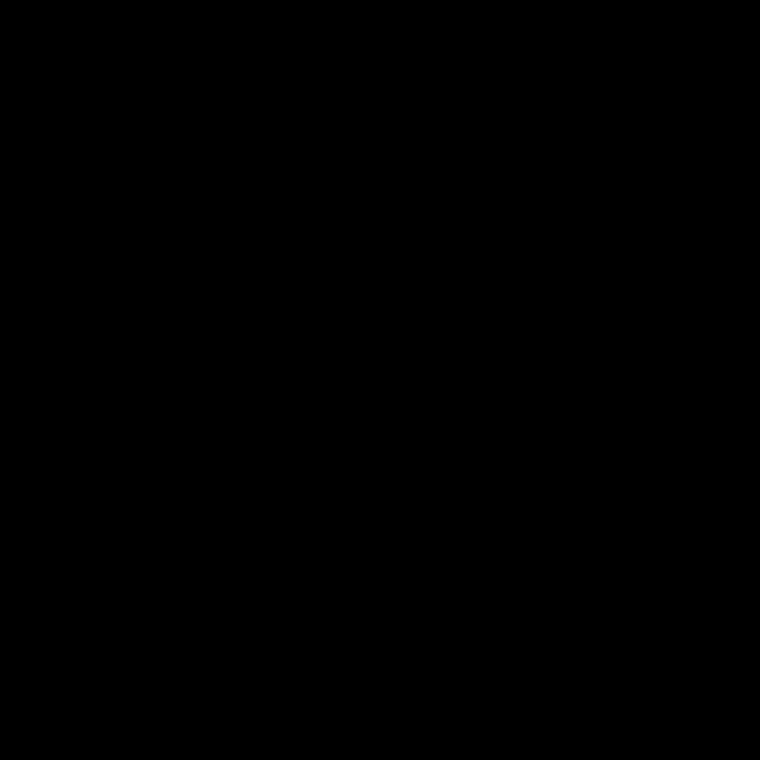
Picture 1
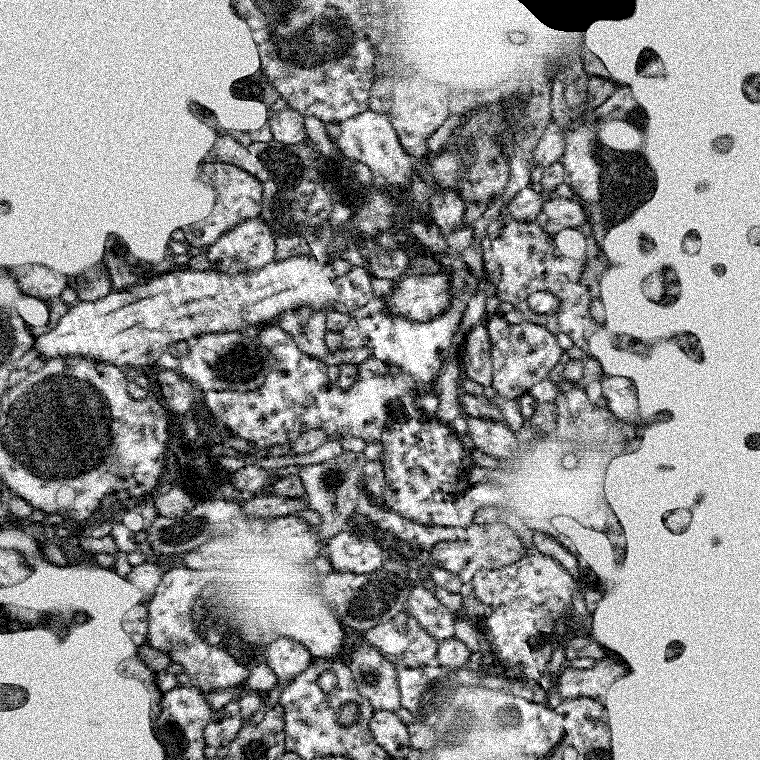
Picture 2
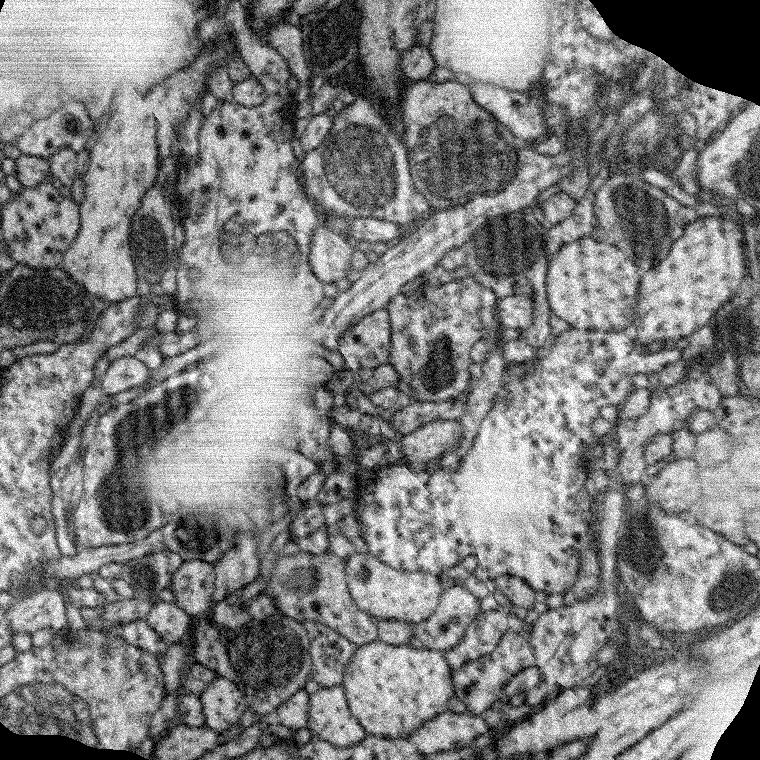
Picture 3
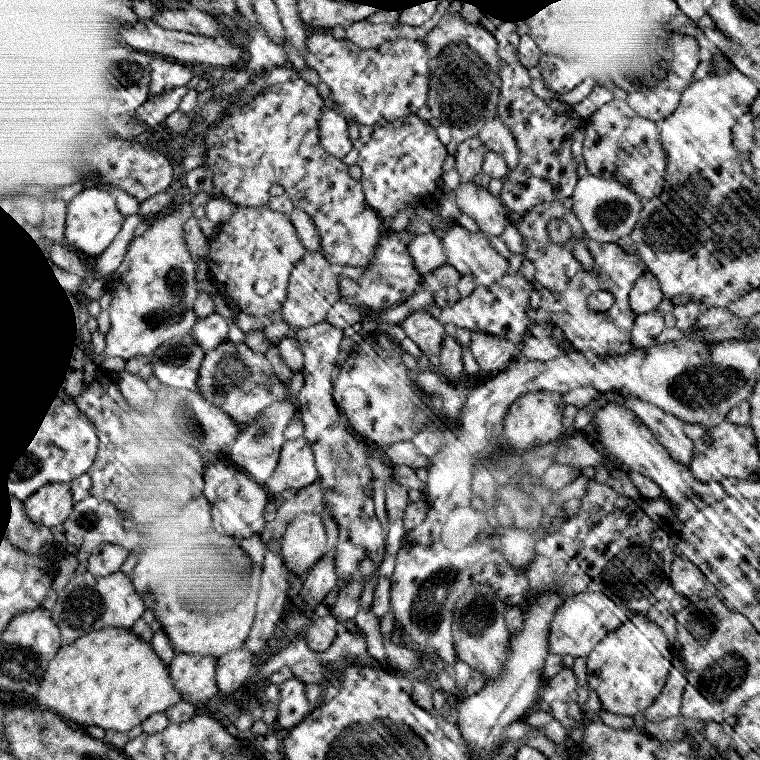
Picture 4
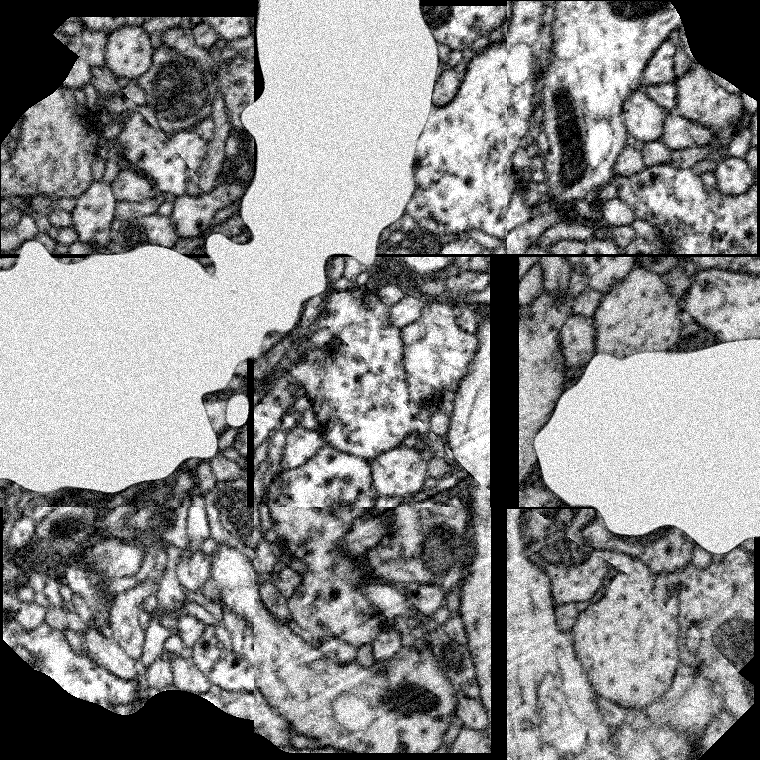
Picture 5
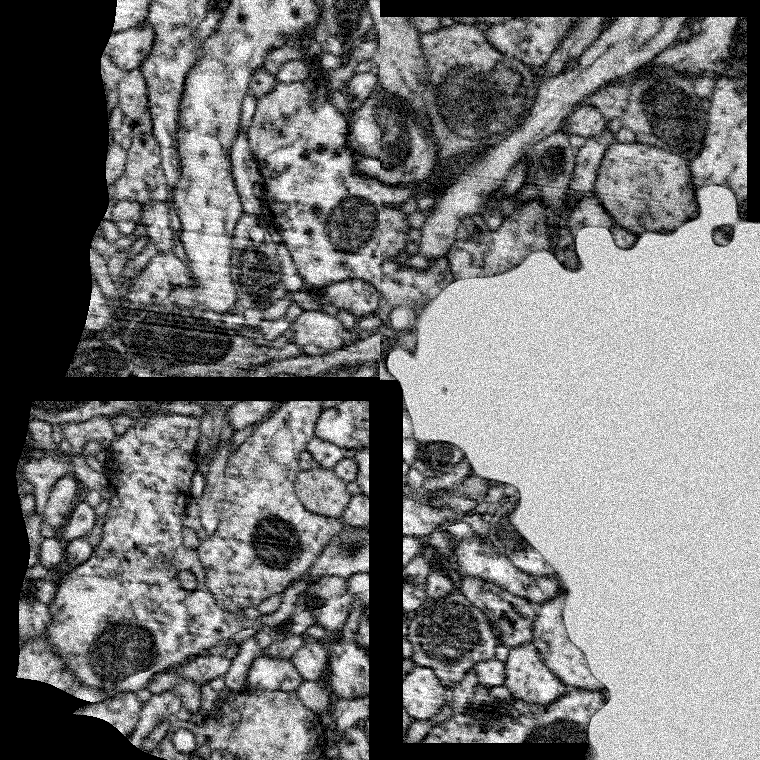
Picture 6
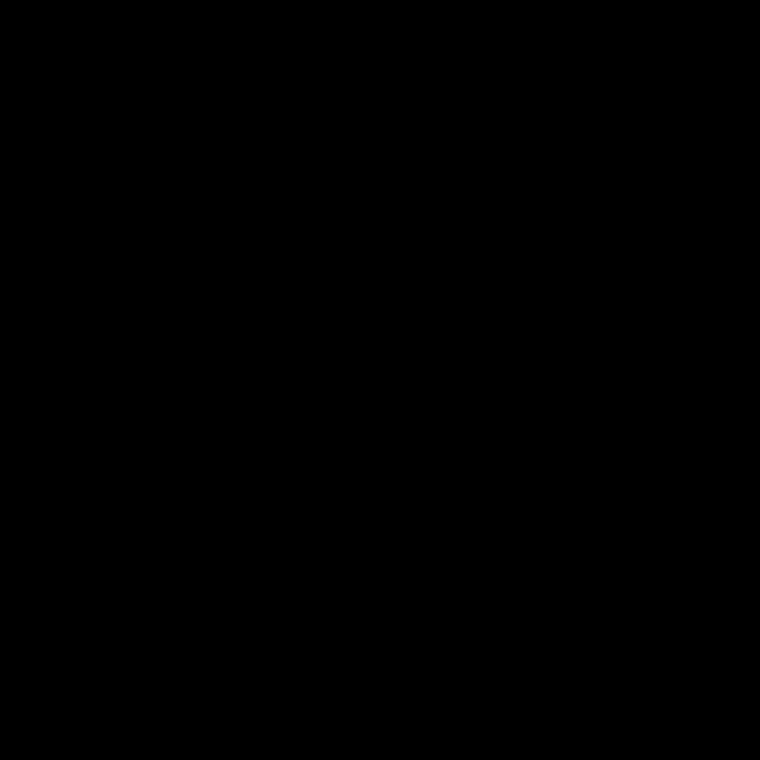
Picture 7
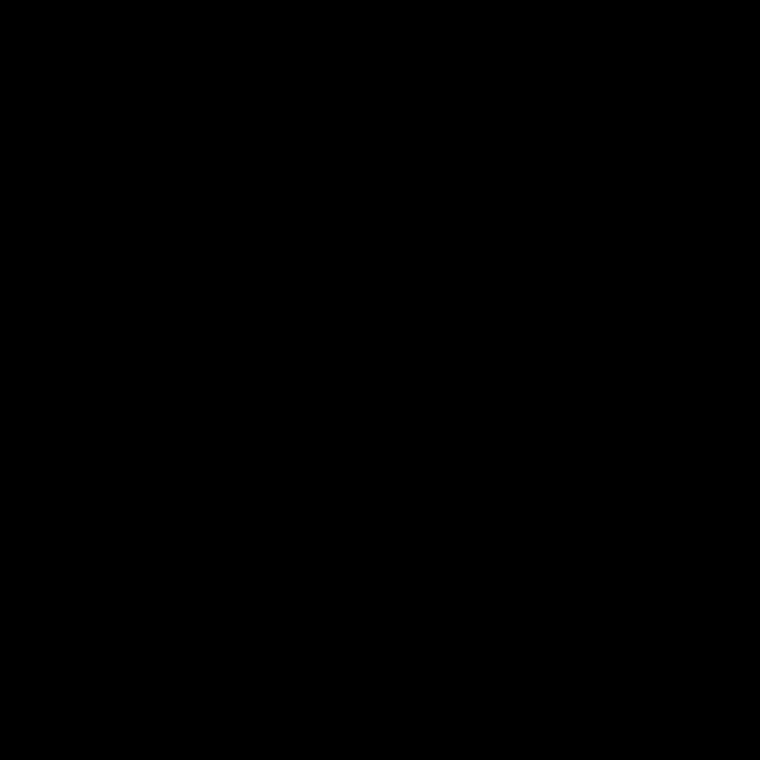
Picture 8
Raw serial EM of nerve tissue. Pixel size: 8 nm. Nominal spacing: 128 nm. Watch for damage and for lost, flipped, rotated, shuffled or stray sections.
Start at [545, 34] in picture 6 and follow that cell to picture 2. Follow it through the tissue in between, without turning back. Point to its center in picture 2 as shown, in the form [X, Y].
[306, 6]

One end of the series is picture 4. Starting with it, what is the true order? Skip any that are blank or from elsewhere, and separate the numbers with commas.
4, 2, 5, 6, 3

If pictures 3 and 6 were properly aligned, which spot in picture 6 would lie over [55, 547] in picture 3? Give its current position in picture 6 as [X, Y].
[210, 601]

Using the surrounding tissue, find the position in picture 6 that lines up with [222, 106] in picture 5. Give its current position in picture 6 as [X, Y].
[474, 604]

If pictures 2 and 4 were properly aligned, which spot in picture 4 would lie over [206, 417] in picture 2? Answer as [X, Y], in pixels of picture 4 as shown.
[415, 624]

